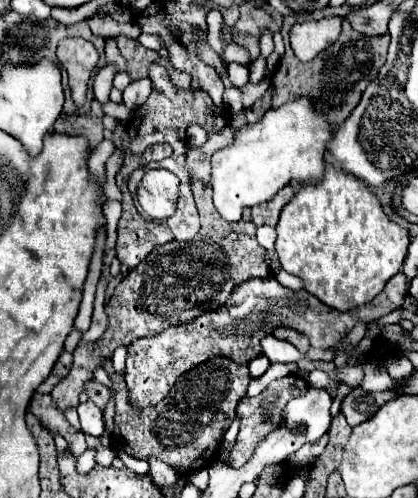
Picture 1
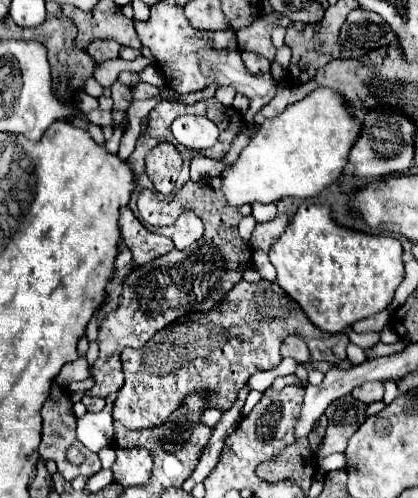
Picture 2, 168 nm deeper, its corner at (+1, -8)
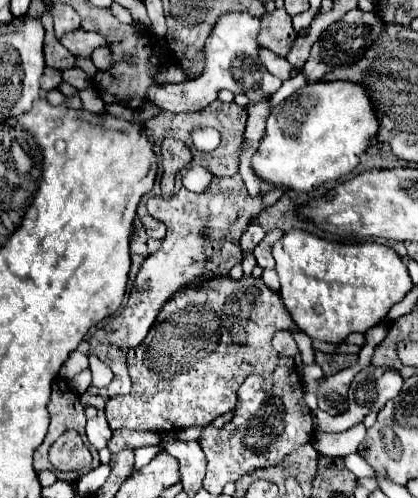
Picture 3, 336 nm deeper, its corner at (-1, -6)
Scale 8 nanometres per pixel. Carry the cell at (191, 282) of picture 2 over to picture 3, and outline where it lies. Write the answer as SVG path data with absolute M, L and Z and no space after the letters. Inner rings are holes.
M235 174L229 178L213 178L211 186L201 194L181 188L171 198L149 198L147 210L153 218L165 222L167 236L161 242L161 248L153 252L141 266L123 312L107 324L107 332L105 328L99 328L91 336L89 340L91 352L113 370L115 378L107 388L99 390L91 386L87 392L99 394L103 398L111 398L117 394L129 394L131 380L129 380L127 364L125 364L127 350L143 342L151 324L155 322L155 316L159 314L163 304L171 298L171 294L175 294L183 286L195 286L195 284L199 286L205 280L227 276L229 270L243 260L243 254L239 248L241 234L247 230L251 216L261 212L265 206L269 206L269 202L275 196L279 196L279 192L283 192L283 188L277 188L275 192L253 198L245 190L241 174ZM205 224L209 226L209 236L201 238L199 230Z

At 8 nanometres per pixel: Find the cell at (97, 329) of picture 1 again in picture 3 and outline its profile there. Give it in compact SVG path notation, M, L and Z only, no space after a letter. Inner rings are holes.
M85 370L85 372L77 374L69 384L71 384L79 394L83 394L83 392L89 388L89 384L91 384L91 372L89 372L89 370Z

